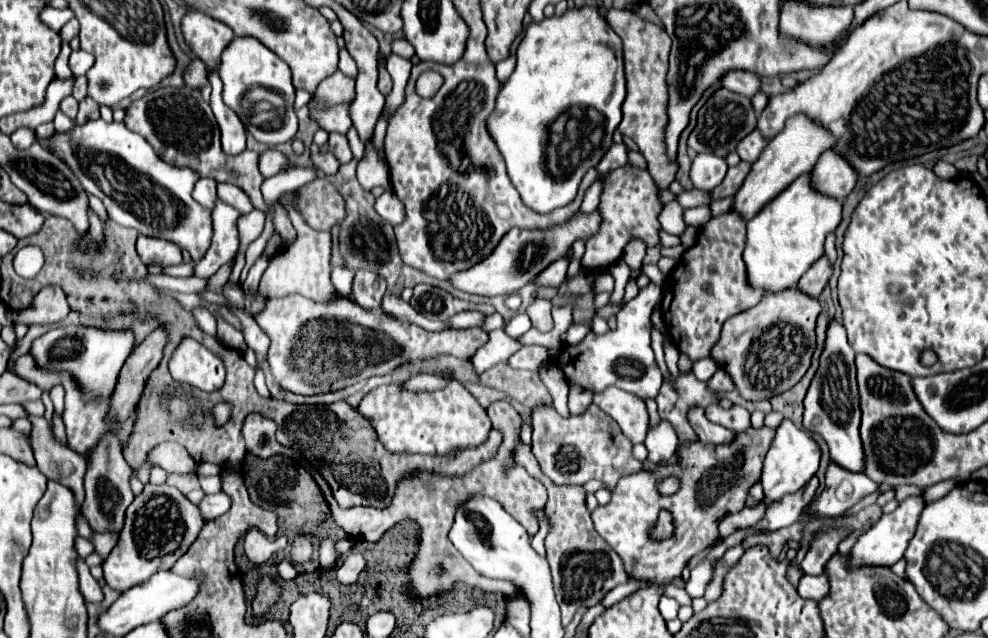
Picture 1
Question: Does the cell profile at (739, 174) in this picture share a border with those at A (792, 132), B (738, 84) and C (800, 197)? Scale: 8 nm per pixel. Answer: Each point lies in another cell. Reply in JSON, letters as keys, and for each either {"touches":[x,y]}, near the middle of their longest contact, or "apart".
{"A":{"touches":[743,180]},"B":"apart","C":"apart"}

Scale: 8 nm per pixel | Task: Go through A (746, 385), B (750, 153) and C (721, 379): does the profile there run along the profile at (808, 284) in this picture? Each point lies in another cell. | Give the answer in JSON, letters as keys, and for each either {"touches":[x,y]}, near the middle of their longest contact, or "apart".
{"A":{"touches":[805,293]},"B":"apart","C":"apart"}

